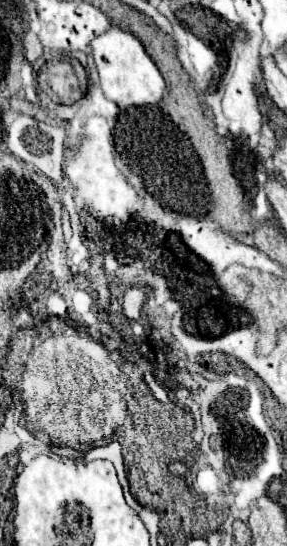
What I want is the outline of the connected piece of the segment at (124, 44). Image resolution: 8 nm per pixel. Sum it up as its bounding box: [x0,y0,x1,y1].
[91,25,165,109]

